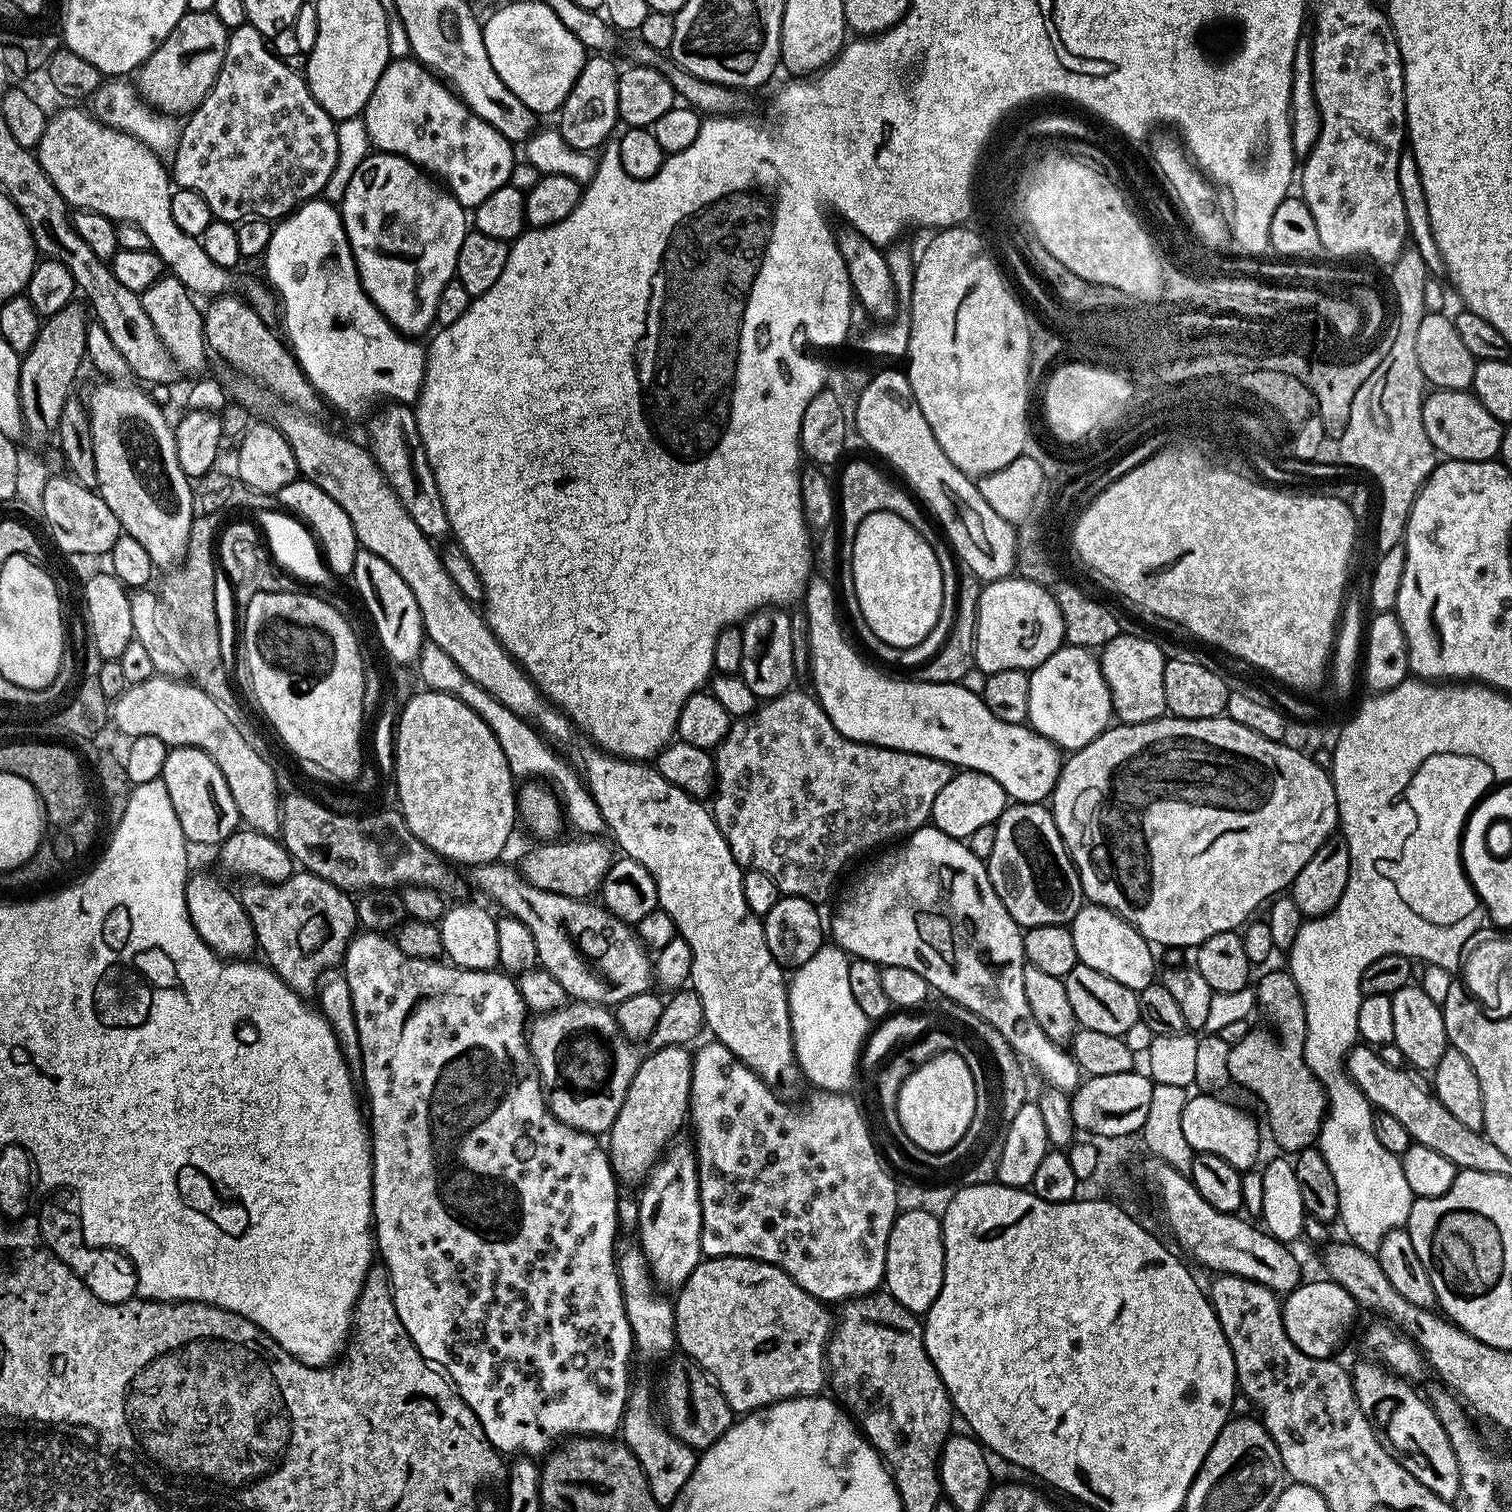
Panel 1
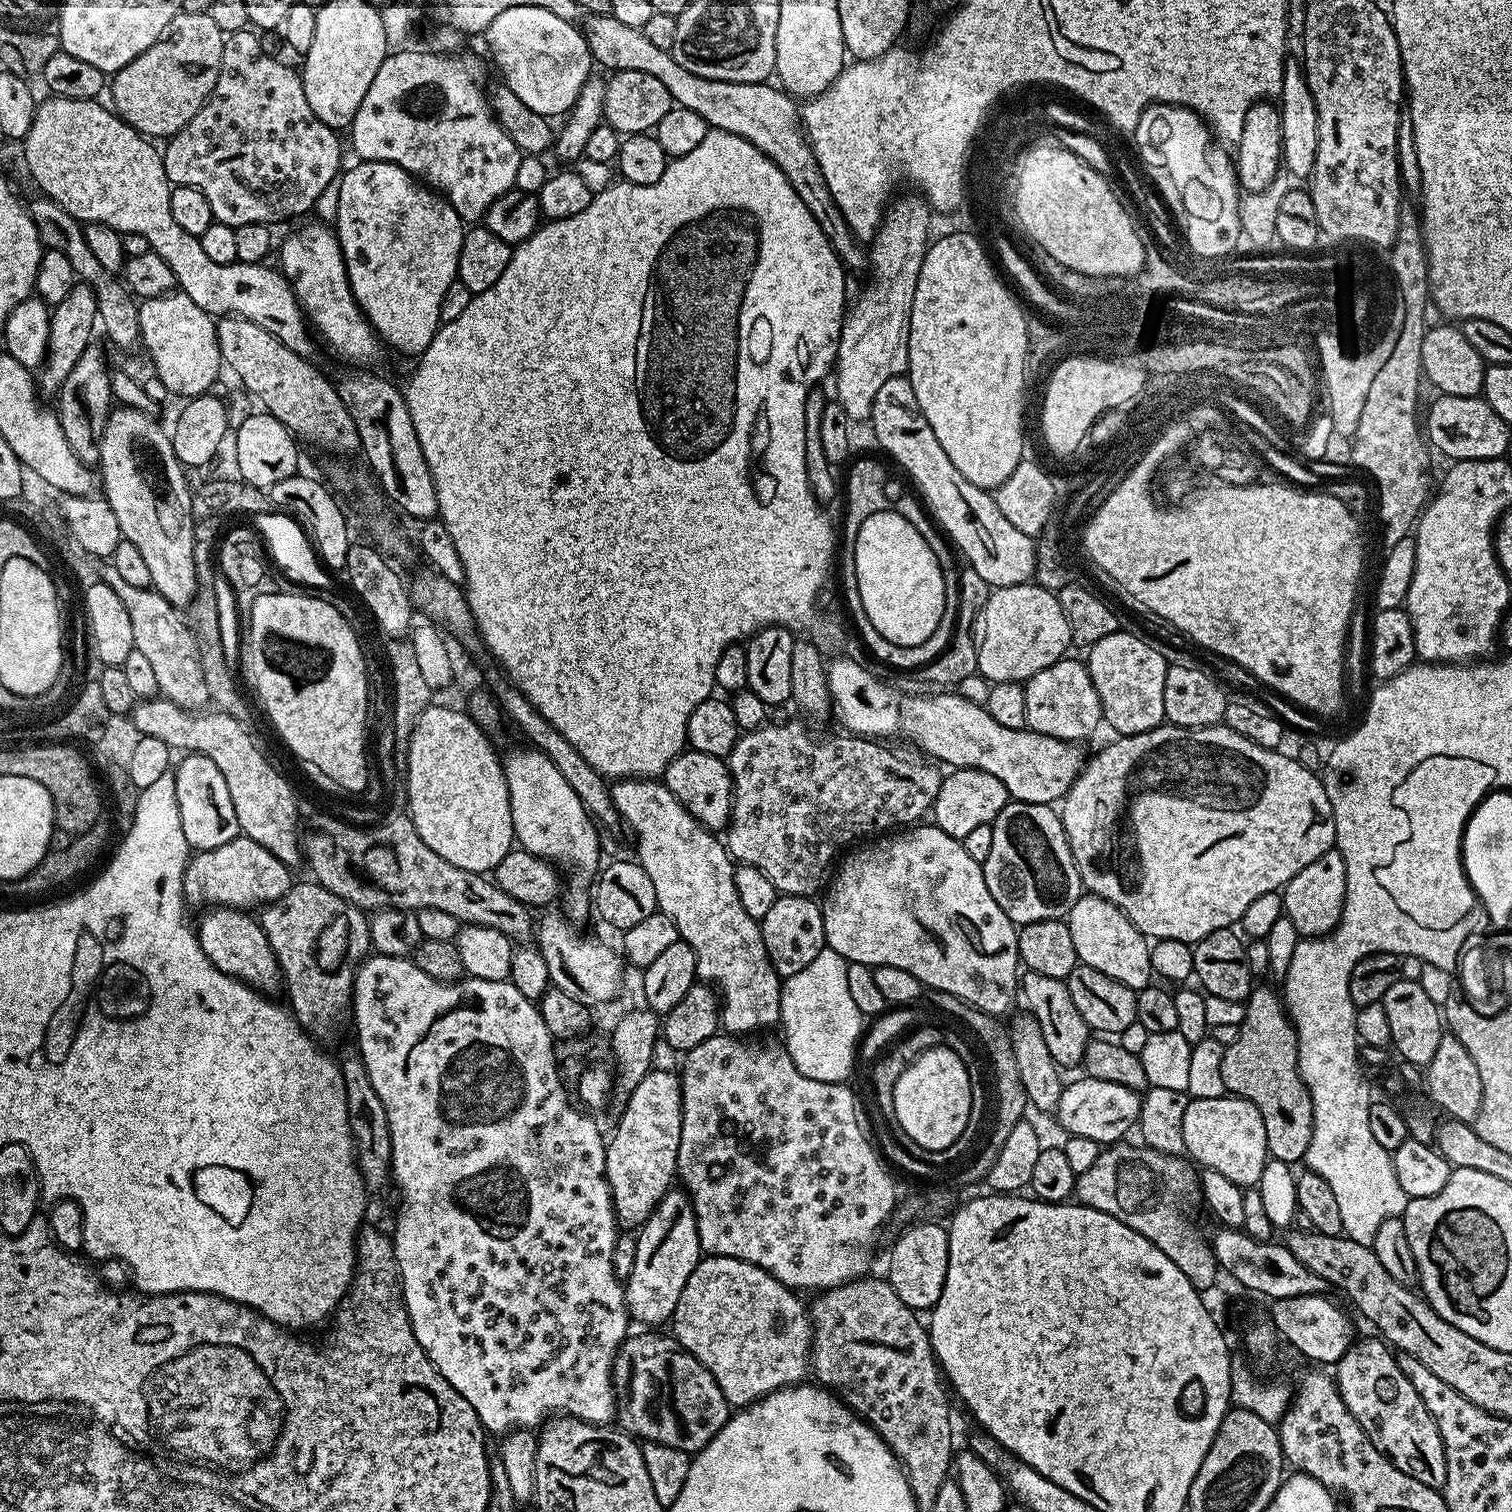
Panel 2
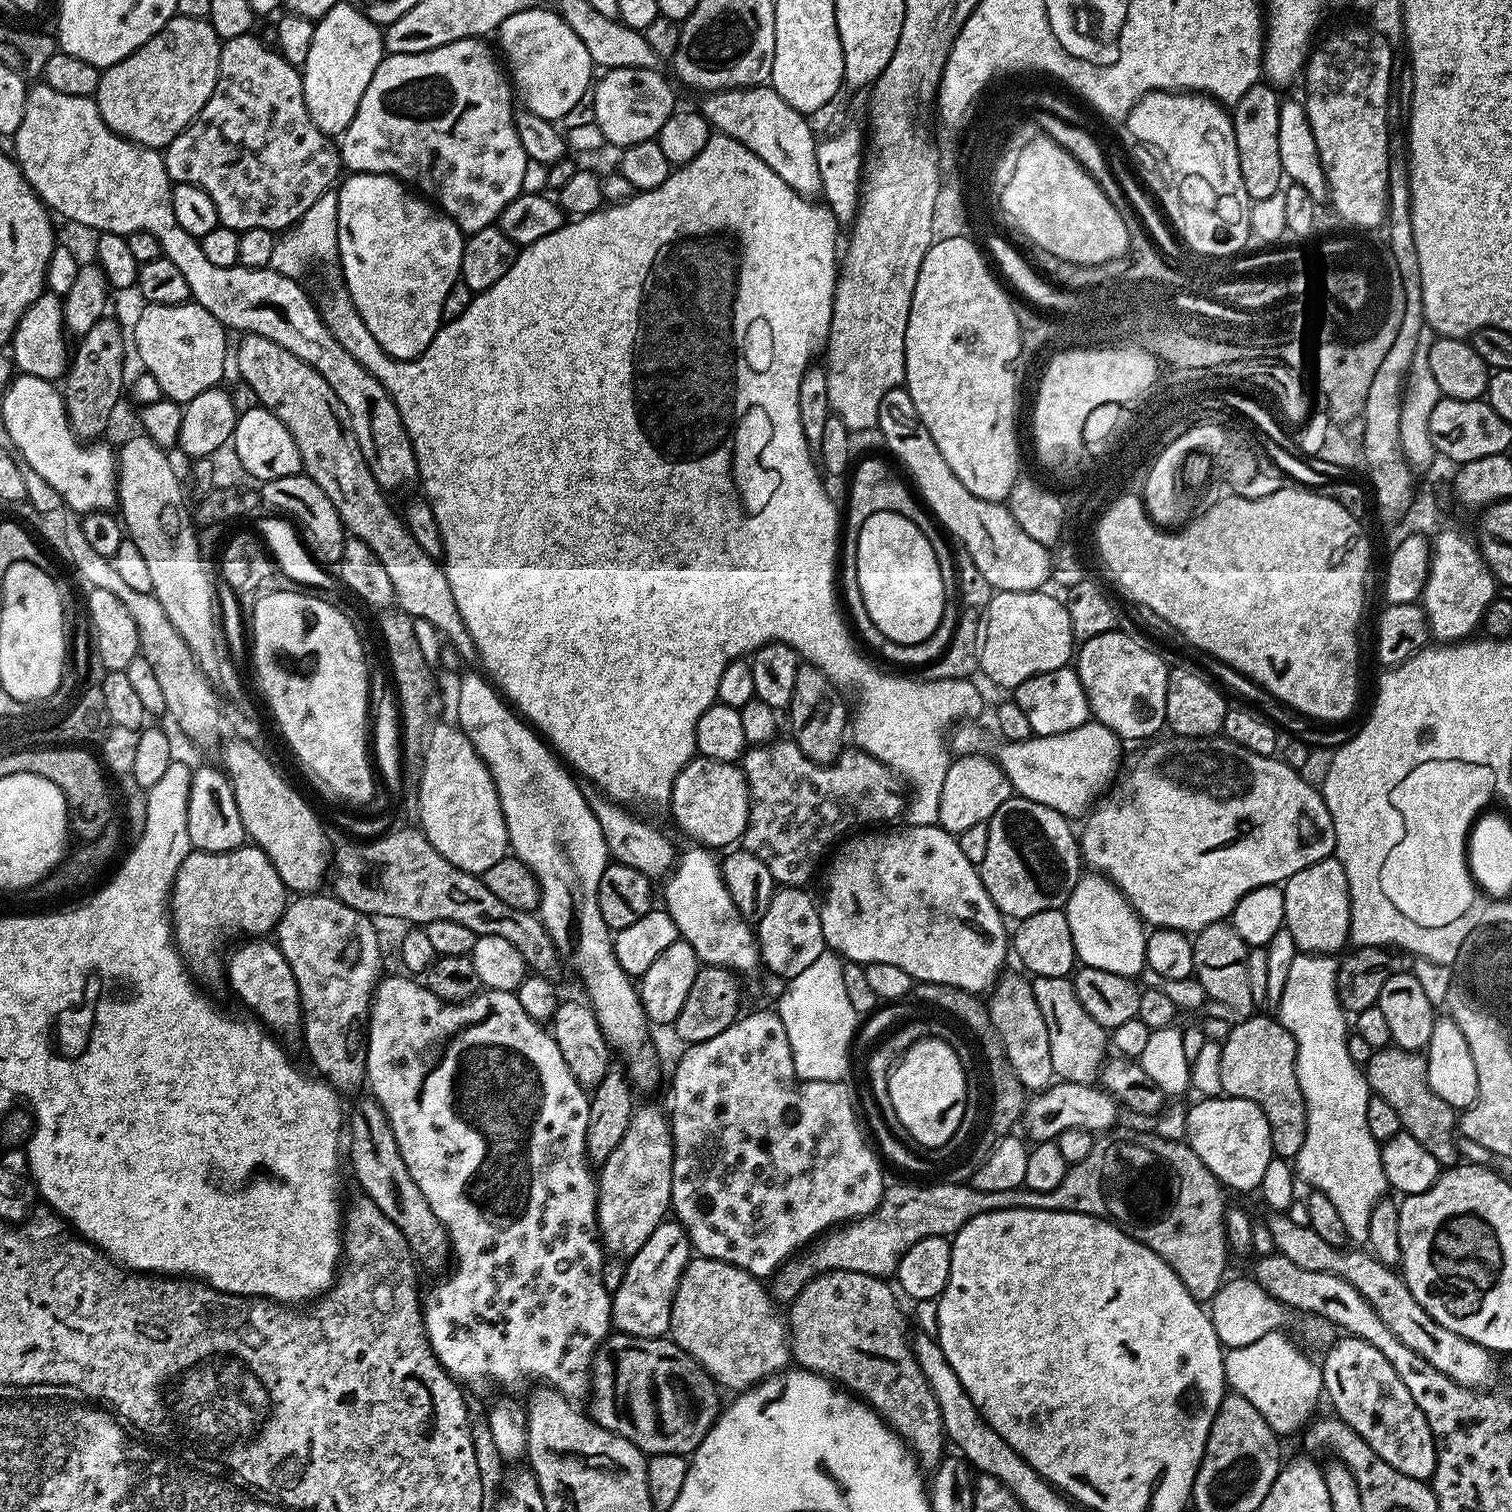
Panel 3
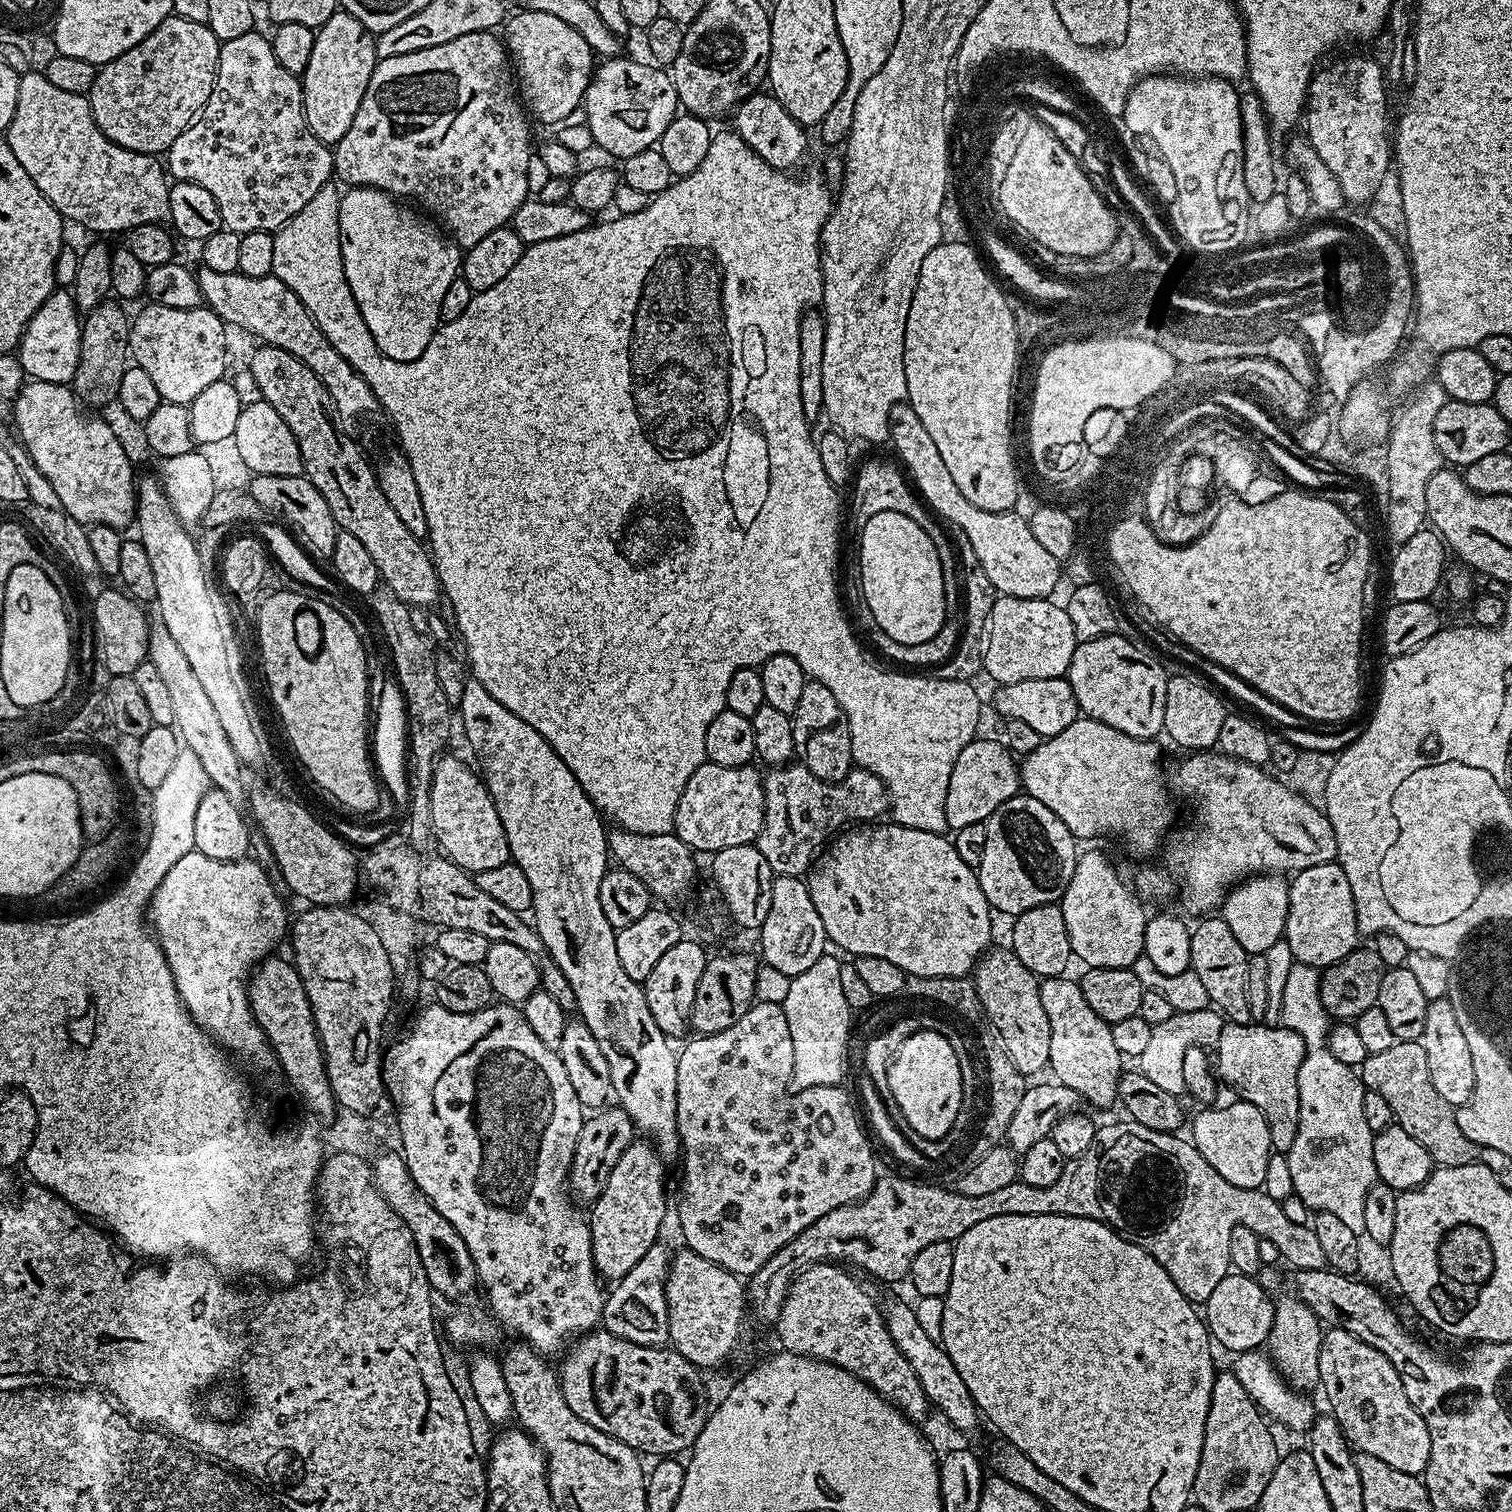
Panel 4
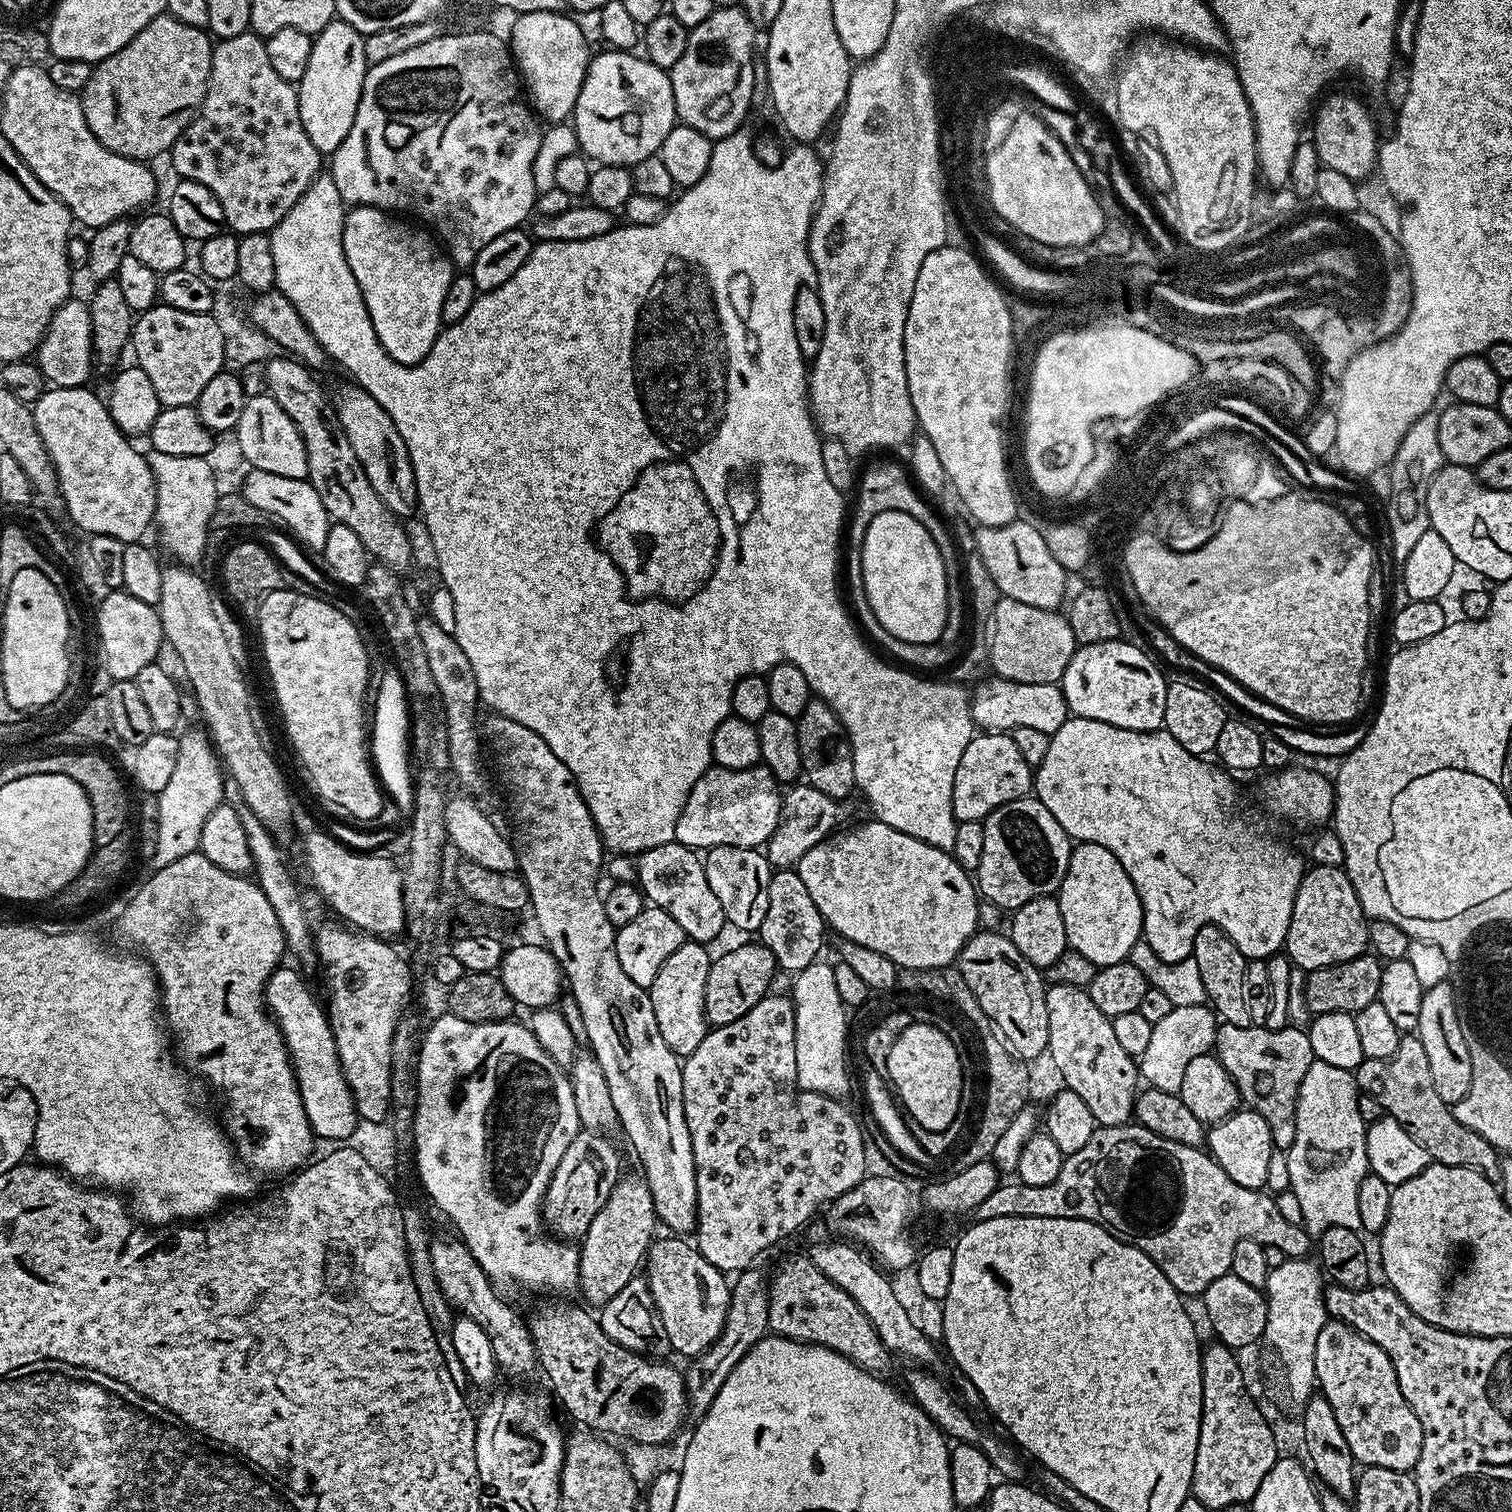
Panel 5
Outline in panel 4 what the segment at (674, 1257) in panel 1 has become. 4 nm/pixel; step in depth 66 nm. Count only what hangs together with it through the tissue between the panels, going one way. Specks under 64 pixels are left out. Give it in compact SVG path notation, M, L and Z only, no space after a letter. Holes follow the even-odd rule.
M664 1242L654 1244L642 1258L638 1259L634 1268L620 1280L615 1281L616 1288L607 1293L604 1302L602 1324L607 1331L618 1338L626 1338L639 1344L655 1344L664 1346L668 1338L668 1303L664 1282L668 1279L670 1251Z

